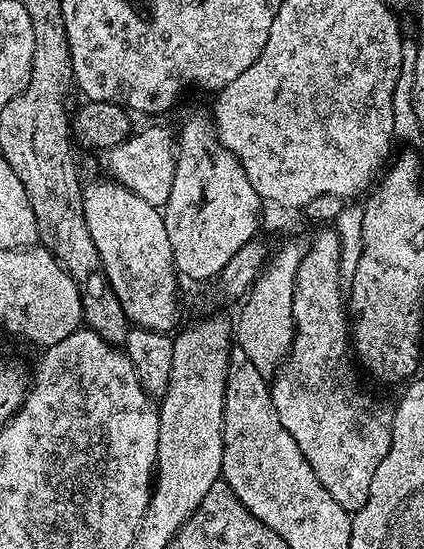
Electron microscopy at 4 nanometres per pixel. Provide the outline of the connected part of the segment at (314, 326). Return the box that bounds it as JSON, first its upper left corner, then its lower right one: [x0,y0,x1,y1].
[270,229,395,513]

